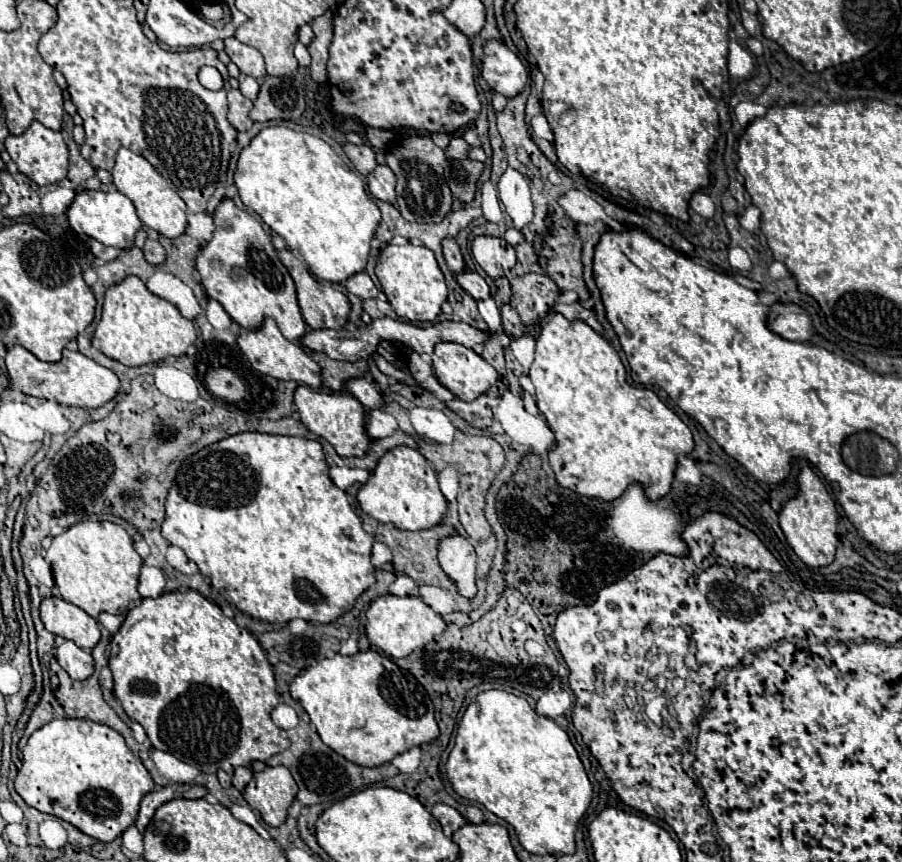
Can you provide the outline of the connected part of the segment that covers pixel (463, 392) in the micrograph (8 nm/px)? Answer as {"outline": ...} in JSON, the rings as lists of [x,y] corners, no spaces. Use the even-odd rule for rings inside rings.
{"outline":[[[459,343],[435,345],[431,359],[433,373],[441,385],[463,401],[473,401],[475,397],[487,393],[487,389],[499,379],[497,371],[483,361],[483,357]]]}

